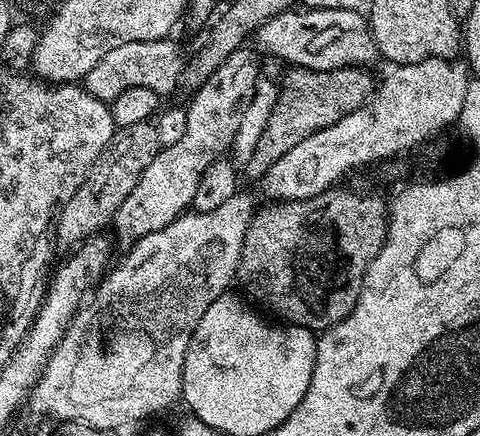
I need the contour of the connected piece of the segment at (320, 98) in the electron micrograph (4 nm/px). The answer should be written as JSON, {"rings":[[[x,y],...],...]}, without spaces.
{"rings":[[[301,66],[289,69],[289,74],[280,82],[278,104],[274,104],[274,112],[270,120],[266,120],[266,132],[256,142],[254,159],[250,169],[256,176],[263,175],[266,166],[260,163],[265,158],[269,163],[278,160],[278,156],[286,156],[294,144],[306,140],[314,132],[322,128],[330,128],[330,124],[338,124],[342,116],[350,116],[358,107],[363,106],[372,96],[374,81],[367,69],[358,66],[347,66],[341,70],[311,70]]]}

